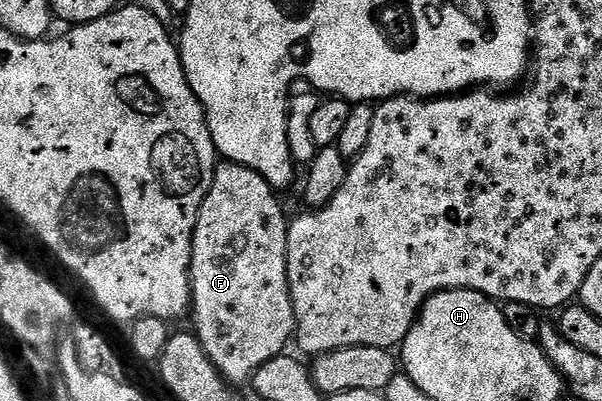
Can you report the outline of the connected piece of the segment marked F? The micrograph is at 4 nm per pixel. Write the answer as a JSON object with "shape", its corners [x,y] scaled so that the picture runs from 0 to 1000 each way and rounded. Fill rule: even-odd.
{"shape":[[[369,406],[357,419],[355,454],[329,529],[329,554],[322,569],[322,603],[319,606],[319,646],[316,648],[316,746],[319,753],[319,793],[322,791],[319,820],[329,843],[329,853],[339,865],[349,903],[384,955],[414,953],[429,918],[439,905],[445,905],[445,895],[470,888],[477,878],[475,858],[480,850],[483,858],[488,840],[488,768],[478,716],[478,656],[475,653],[478,636],[478,596],[475,594],[478,539],[475,541],[473,526],[468,524],[462,491],[463,484],[458,474],[425,426],[419,426],[404,411]]]}

